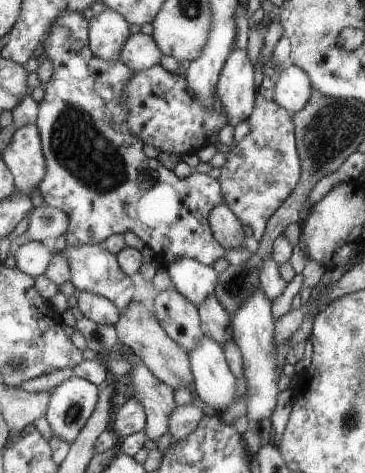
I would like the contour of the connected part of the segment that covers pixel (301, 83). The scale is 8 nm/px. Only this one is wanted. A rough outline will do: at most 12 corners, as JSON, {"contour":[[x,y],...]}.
{"contour":[[286,64],[274,99],[292,114],[313,94],[308,74]]}

